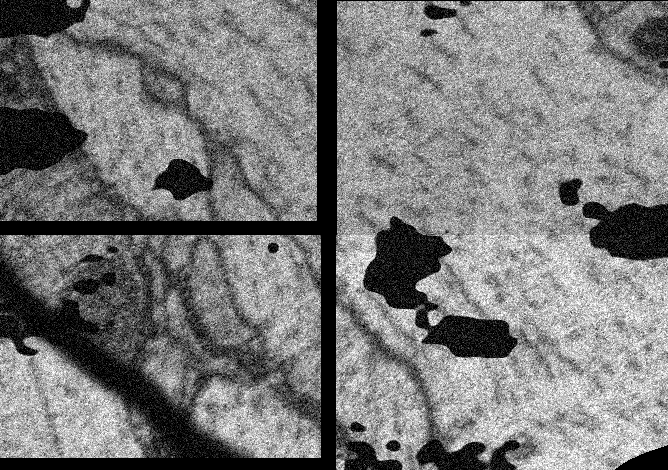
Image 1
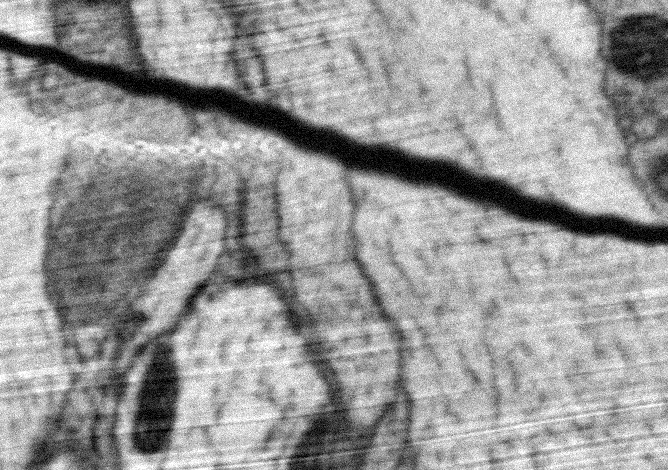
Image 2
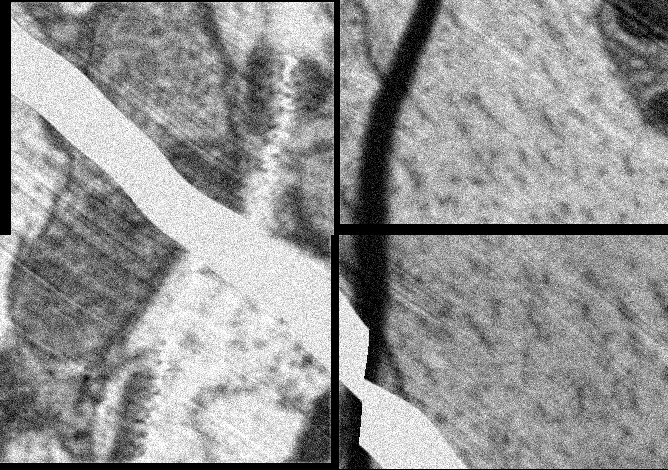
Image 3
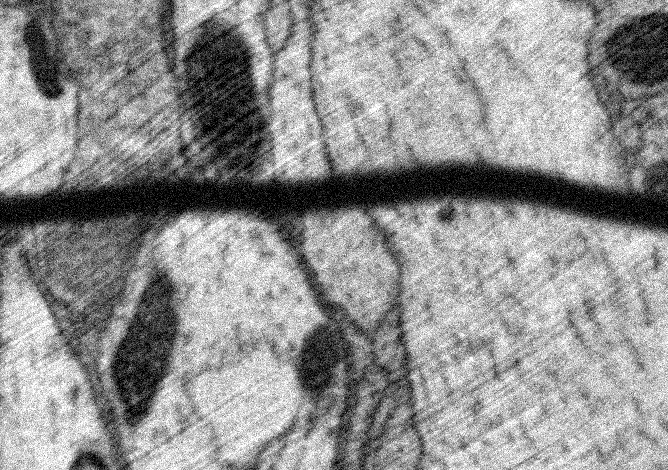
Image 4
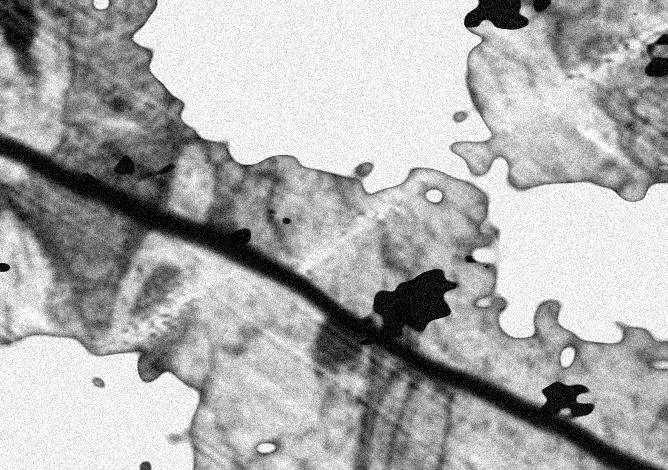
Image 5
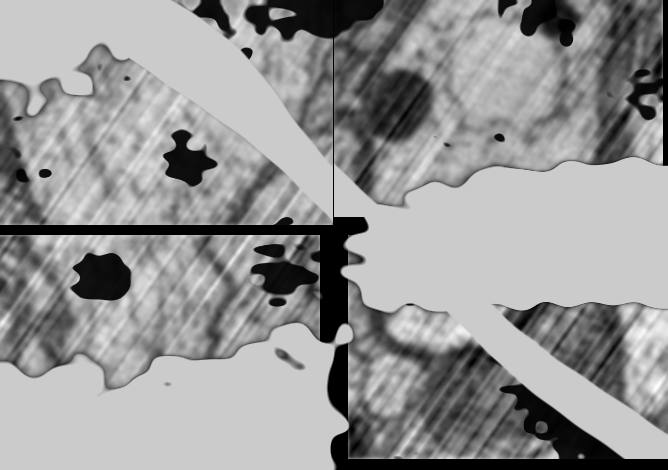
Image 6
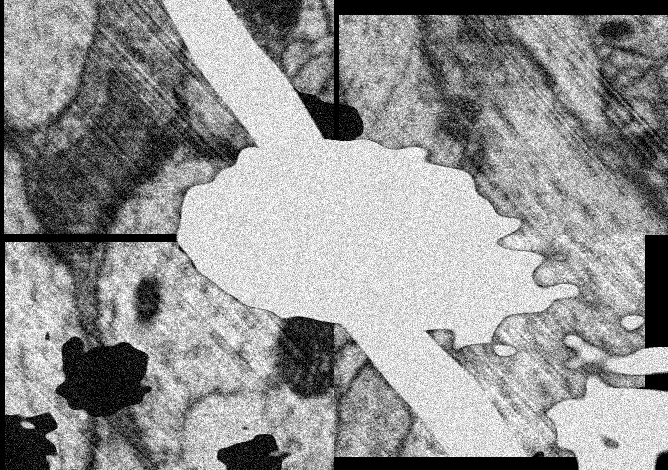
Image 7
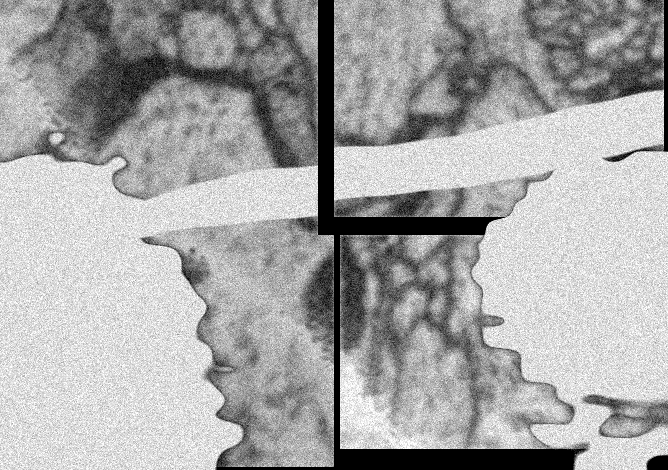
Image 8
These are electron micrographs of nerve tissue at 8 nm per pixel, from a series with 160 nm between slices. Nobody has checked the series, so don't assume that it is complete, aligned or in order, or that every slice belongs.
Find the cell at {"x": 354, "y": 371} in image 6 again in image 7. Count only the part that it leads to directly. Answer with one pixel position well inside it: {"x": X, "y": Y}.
{"x": 309, "y": 82}

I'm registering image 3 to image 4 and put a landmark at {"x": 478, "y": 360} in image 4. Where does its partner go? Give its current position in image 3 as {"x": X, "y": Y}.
{"x": 475, "y": 347}

